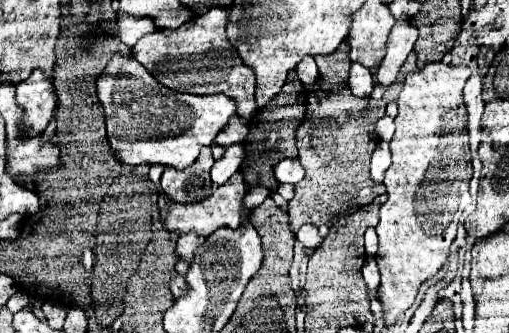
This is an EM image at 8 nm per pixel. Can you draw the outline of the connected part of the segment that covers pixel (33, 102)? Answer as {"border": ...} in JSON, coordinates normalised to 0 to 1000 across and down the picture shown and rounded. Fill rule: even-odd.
{"border":[[[65,213],[53,243],[33,255],[33,309],[45,321],[45,393],[57,405],[84,399],[112,315],[108,267],[81,213]]]}

